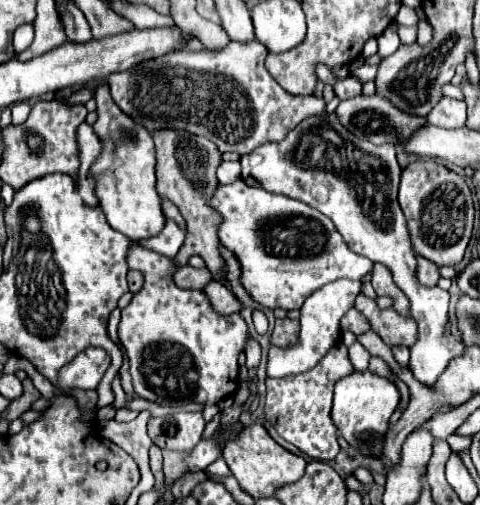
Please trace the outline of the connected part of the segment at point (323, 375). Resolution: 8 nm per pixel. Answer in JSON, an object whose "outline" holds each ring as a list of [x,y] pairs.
{"outline":[[[343,343],[334,346],[322,360],[316,364],[310,372],[304,374],[292,374],[278,380],[266,380],[266,406],[264,414],[274,424],[278,434],[282,434],[284,440],[292,442],[298,450],[302,450],[306,456],[314,460],[334,460],[340,452],[336,426],[330,418],[332,408],[332,388],[334,384],[354,372],[350,360],[348,360],[348,348]]]}

